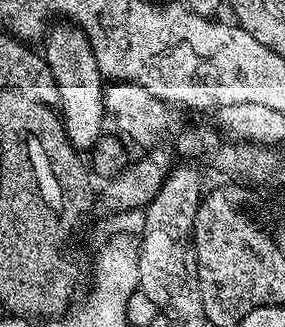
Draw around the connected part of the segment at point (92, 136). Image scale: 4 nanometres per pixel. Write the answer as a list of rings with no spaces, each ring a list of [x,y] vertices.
[[[59,23],[48,28],[42,45],[41,56],[49,63],[49,71],[53,71],[53,79],[59,88],[59,105],[67,138],[73,148],[91,151],[105,133],[103,129],[105,78],[99,74],[93,47],[85,31],[78,25],[70,23]]]

